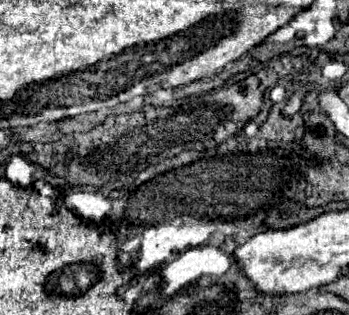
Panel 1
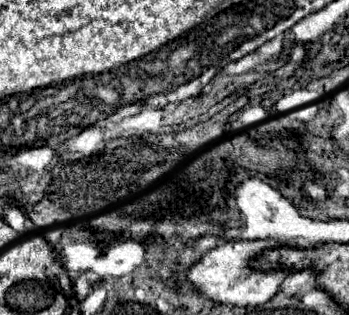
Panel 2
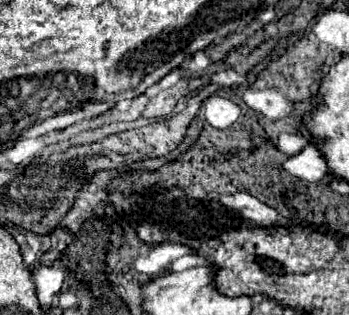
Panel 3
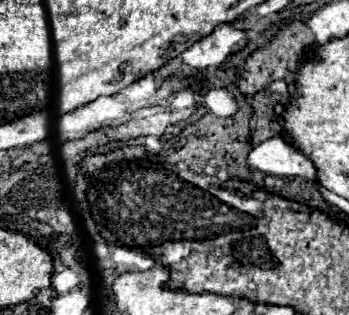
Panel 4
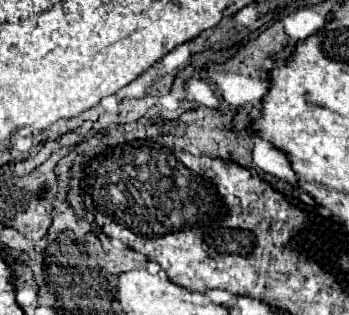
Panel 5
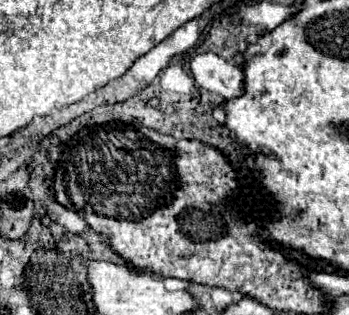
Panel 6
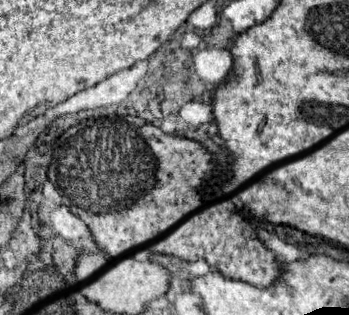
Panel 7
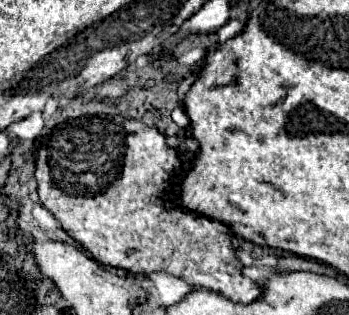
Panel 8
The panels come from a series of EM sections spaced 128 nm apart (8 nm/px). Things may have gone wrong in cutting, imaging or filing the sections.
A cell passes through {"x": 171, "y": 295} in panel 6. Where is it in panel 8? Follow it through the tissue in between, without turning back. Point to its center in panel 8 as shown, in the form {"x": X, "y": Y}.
{"x": 104, "y": 304}

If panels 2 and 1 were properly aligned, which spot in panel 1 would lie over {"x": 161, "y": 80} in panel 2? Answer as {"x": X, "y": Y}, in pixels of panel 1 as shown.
{"x": 174, "y": 55}

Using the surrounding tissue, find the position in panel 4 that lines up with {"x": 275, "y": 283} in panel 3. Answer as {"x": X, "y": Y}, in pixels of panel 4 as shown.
{"x": 281, "y": 279}

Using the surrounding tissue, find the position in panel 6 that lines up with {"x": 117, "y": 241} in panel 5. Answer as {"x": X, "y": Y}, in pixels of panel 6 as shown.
{"x": 113, "y": 236}

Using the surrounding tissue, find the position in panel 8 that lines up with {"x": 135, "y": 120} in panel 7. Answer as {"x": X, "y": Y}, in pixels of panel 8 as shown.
{"x": 132, "y": 124}

